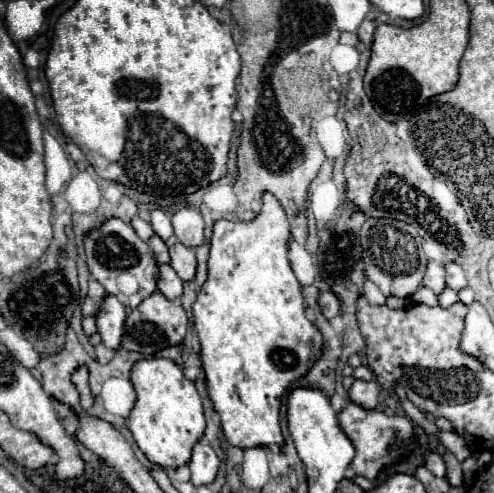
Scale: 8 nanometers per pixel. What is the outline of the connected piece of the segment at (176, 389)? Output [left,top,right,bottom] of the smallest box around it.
[127,359,205,467]

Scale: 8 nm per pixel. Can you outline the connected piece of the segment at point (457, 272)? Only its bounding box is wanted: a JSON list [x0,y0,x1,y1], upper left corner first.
[445,263,467,291]

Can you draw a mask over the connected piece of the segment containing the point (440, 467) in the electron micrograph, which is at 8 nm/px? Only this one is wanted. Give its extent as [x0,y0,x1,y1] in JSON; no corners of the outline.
[425,453,445,477]

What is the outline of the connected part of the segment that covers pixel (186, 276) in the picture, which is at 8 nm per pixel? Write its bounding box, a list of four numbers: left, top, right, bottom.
[169,243,197,281]

